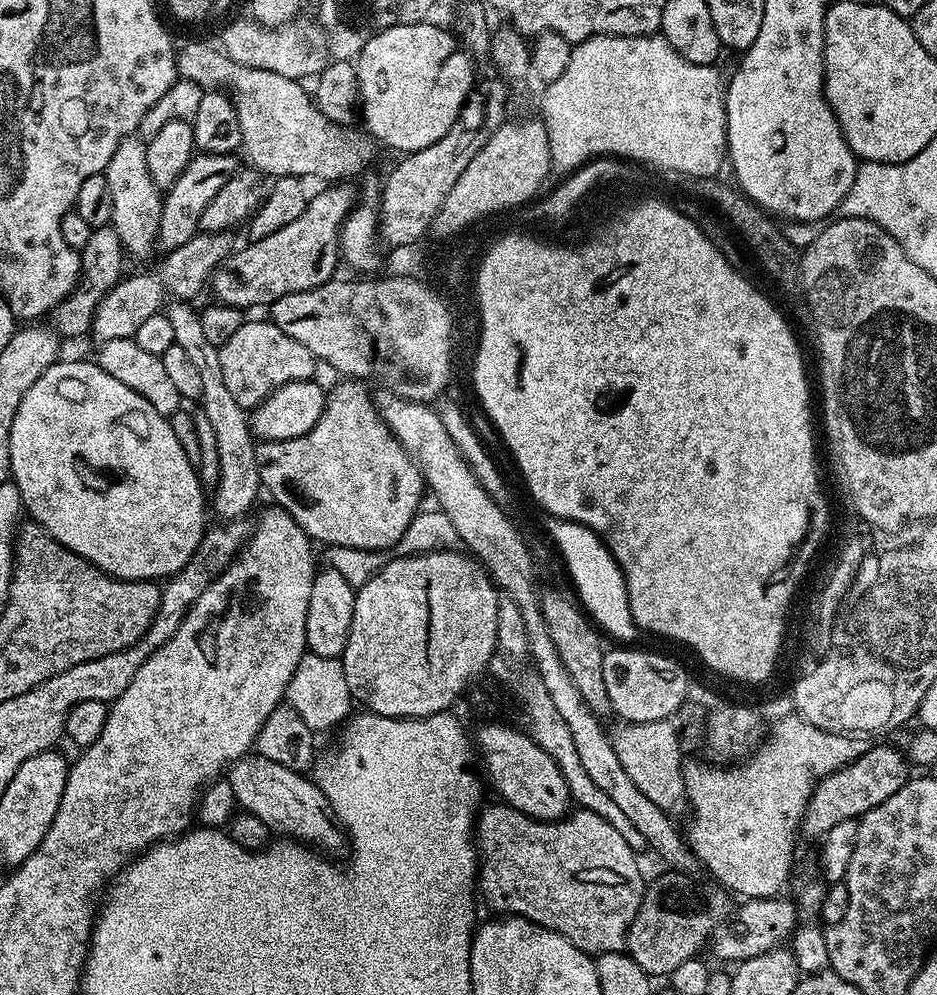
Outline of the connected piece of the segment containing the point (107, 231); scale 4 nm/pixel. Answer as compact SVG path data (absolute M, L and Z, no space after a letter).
M111 226L106 228L94 228L86 246L79 249L80 253L80 282L76 289L63 300L51 313L50 320L55 331L61 337L80 336L89 331L92 326L92 319L96 313L96 307L102 298L110 291L114 285L119 284L125 275L124 260L126 253L118 234Z

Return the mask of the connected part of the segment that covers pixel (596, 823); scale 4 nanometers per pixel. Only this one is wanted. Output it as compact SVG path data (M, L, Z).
M495 803L490 805L489 808L487 805L483 809L478 820L478 827L474 832L478 849L478 892L479 895L480 892L484 895L485 902L496 911L493 913L499 914L501 917L521 916L526 918L538 926L562 934L562 938L574 942L574 946L578 946L578 950L589 954L625 951L628 942L628 931L634 922L634 914L638 914L638 906L642 902L646 887L646 879L644 880L643 874L640 873L640 864L636 861L637 853L628 845L626 838L622 838L622 834L618 834L618 830L614 830L614 826L610 826L610 822L606 822L606 818L598 818L598 814L593 812L576 810L565 816L564 819L553 822L551 820L535 820L532 816L514 810L508 804Z

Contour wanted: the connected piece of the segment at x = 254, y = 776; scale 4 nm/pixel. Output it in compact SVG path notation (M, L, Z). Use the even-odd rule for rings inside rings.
M249 754L232 763L227 769L226 778L234 790L237 805L243 811L254 814L254 818L262 818L269 833L307 842L313 849L332 858L336 858L343 848L345 851L346 836L332 812L326 794L322 794L316 781L305 773L278 766L278 762L270 762L270 758L265 756Z

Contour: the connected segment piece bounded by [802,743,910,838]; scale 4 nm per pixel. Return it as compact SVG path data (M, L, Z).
M877 743L869 752L862 754L854 762L844 765L837 772L831 772L828 777L821 780L812 791L808 809L804 815L802 825L803 835L823 837L838 822L856 820L865 816L874 806L886 802L894 790L898 790L910 778L909 761L899 747L887 748L884 744Z

